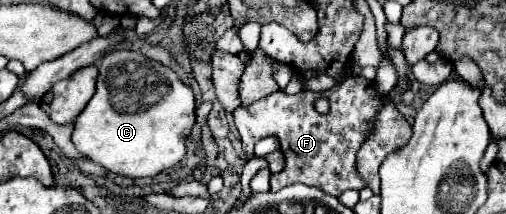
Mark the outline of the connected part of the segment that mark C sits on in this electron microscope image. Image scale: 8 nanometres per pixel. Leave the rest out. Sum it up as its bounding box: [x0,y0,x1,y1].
[72,50,196,178]

